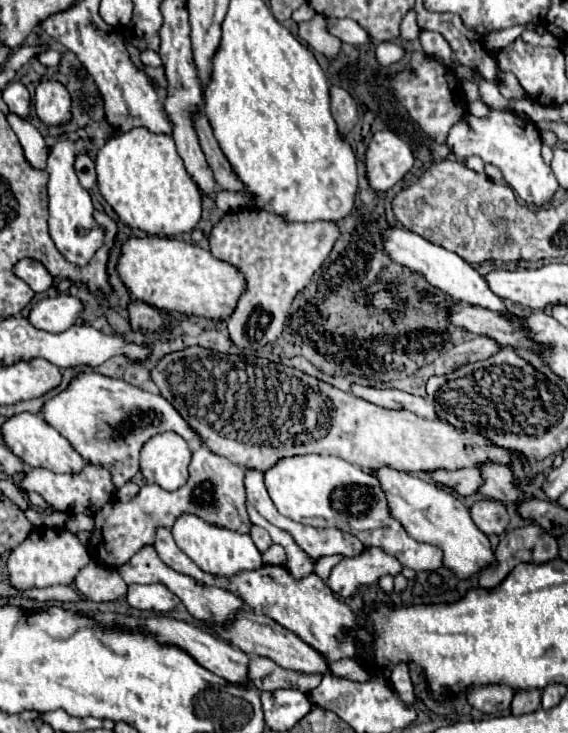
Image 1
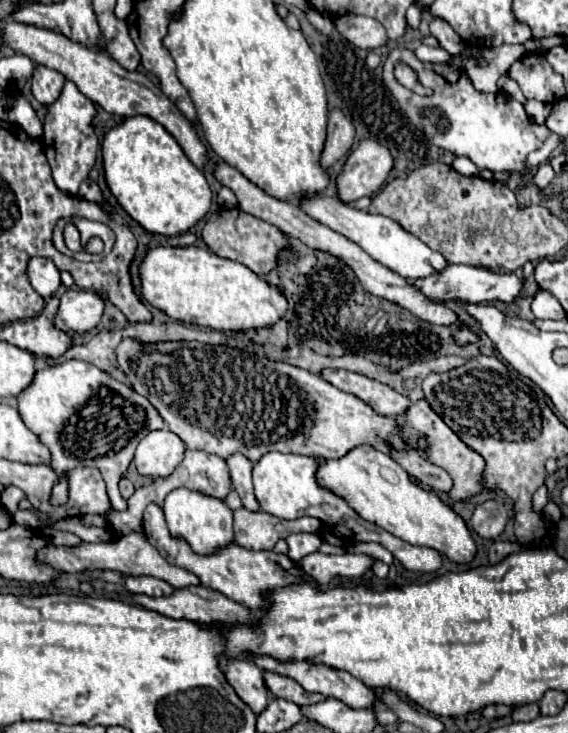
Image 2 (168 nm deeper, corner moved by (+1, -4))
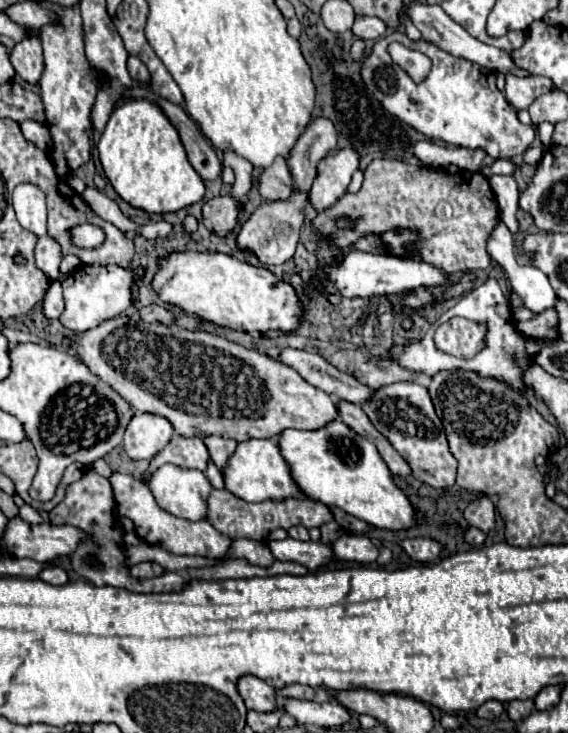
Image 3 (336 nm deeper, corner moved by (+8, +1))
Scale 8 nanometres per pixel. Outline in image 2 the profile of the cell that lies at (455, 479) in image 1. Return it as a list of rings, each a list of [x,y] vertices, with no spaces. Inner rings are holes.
[[[392,448],[390,450],[390,456],[412,476],[416,478],[418,482],[434,488],[434,490],[440,490],[440,492],[450,492],[454,482],[452,482],[452,476],[444,470],[444,468],[438,468],[436,464],[432,464],[430,460],[422,458],[416,450],[408,450],[408,448]]]

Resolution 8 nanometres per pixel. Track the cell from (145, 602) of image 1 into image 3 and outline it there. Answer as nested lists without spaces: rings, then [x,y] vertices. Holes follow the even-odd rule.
[[[141,561],[137,565],[131,565],[131,575],[135,575],[137,579],[143,579],[143,577],[157,577],[157,575],[163,575],[163,567],[159,563],[151,563],[151,561]]]

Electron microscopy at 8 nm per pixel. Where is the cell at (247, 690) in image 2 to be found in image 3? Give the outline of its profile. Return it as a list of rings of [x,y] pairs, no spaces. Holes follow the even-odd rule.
[[[247,675],[247,677],[239,679],[237,687],[239,687],[241,697],[245,699],[247,709],[263,711],[263,713],[269,713],[269,711],[279,709],[275,689],[271,685],[267,685],[267,683],[263,683],[259,677]]]

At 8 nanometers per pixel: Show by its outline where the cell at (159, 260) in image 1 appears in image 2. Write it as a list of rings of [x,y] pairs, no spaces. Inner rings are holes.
[[[198,246],[150,248],[140,262],[140,292],[150,306],[174,320],[224,332],[262,328],[278,322],[286,312],[286,298],[250,268]]]

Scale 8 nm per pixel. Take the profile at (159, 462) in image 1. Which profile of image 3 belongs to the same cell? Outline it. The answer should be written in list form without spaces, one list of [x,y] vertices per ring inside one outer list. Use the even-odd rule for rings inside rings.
[[[135,413],[127,425],[123,447],[131,459],[151,459],[173,435],[171,423],[155,413]]]

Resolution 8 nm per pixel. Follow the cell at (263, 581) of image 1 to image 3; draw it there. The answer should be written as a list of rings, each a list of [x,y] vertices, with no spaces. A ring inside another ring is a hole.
[[[111,473],[109,481],[115,491],[119,515],[127,517],[135,523],[135,531],[145,543],[157,545],[169,553],[175,553],[175,555],[203,555],[203,557],[211,557],[211,559],[223,557],[227,547],[231,545],[231,539],[223,539],[223,535],[219,535],[219,531],[215,531],[211,527],[211,523],[207,523],[205,519],[189,521],[189,519],[181,519],[181,517],[175,517],[175,515],[163,511],[157,505],[155,497],[151,495],[149,487],[141,479],[135,479],[131,475]]]

